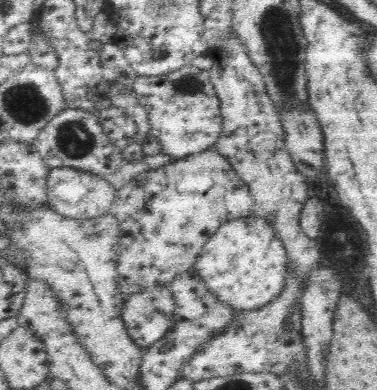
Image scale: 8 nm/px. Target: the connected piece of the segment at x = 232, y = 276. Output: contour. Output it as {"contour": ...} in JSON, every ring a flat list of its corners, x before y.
{"contour":[[256,214,222,224,194,264,208,290,238,311,258,309,275,299,284,288,288,267,283,242,273,226]]}

